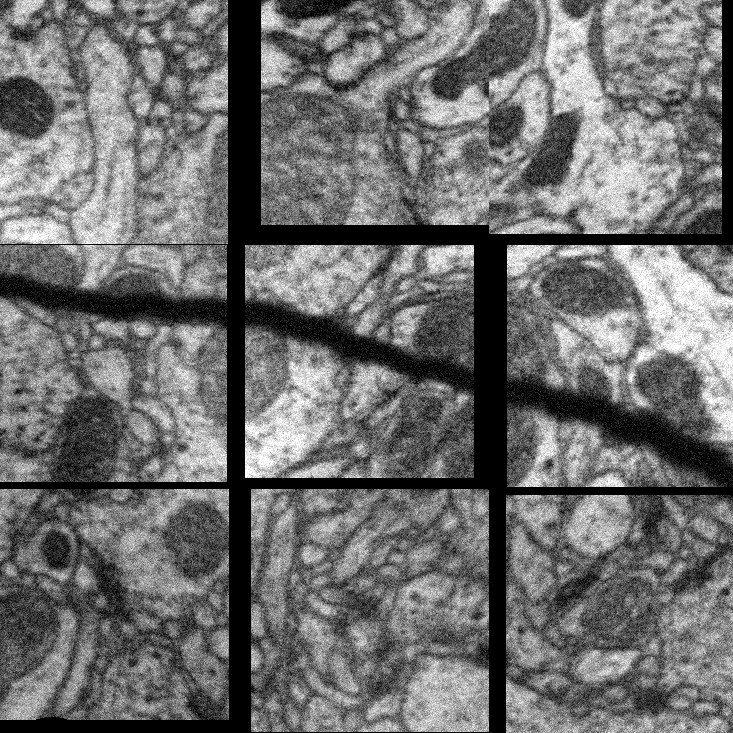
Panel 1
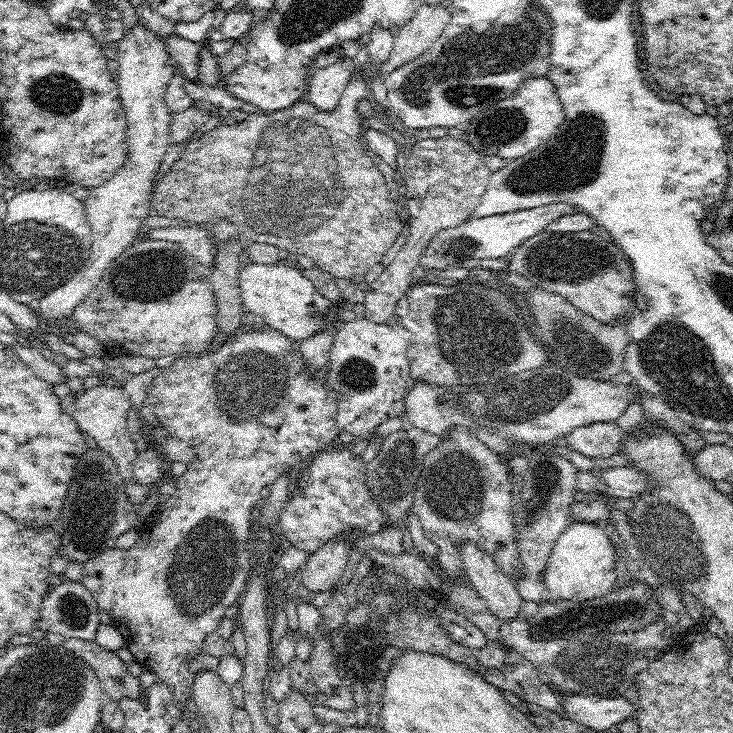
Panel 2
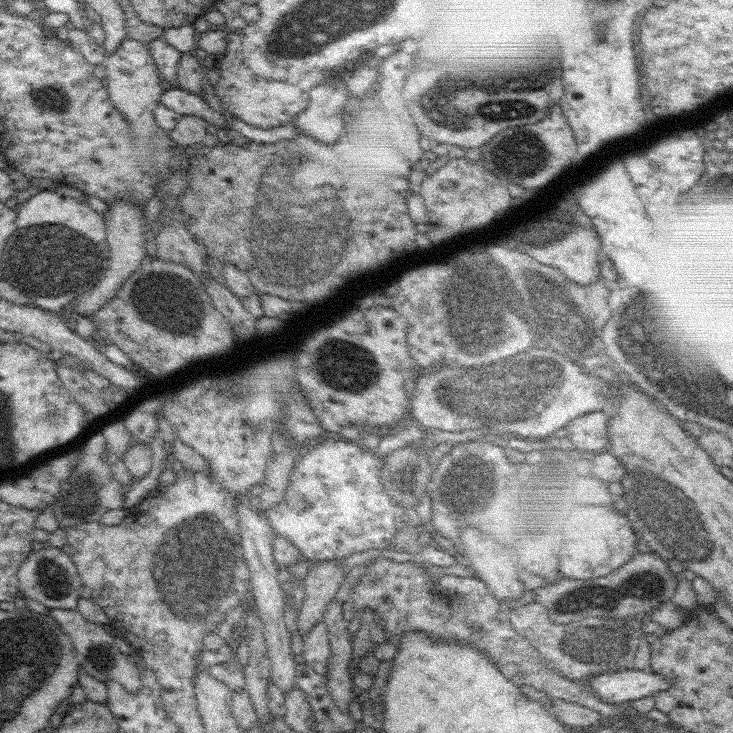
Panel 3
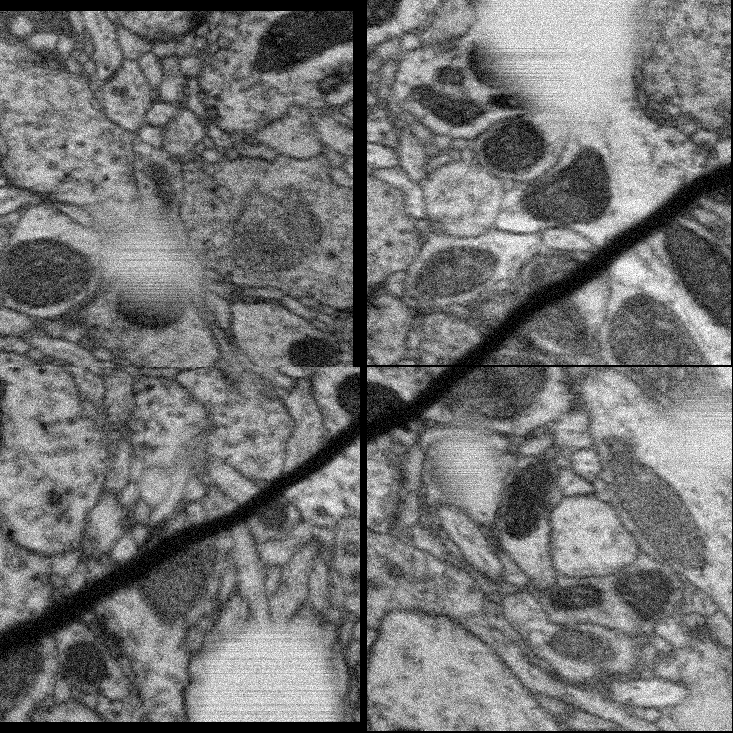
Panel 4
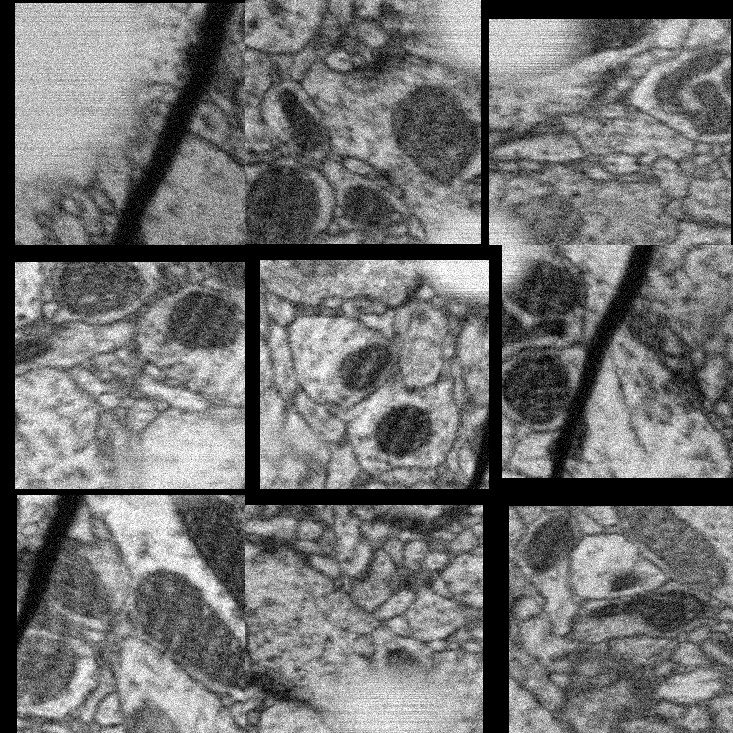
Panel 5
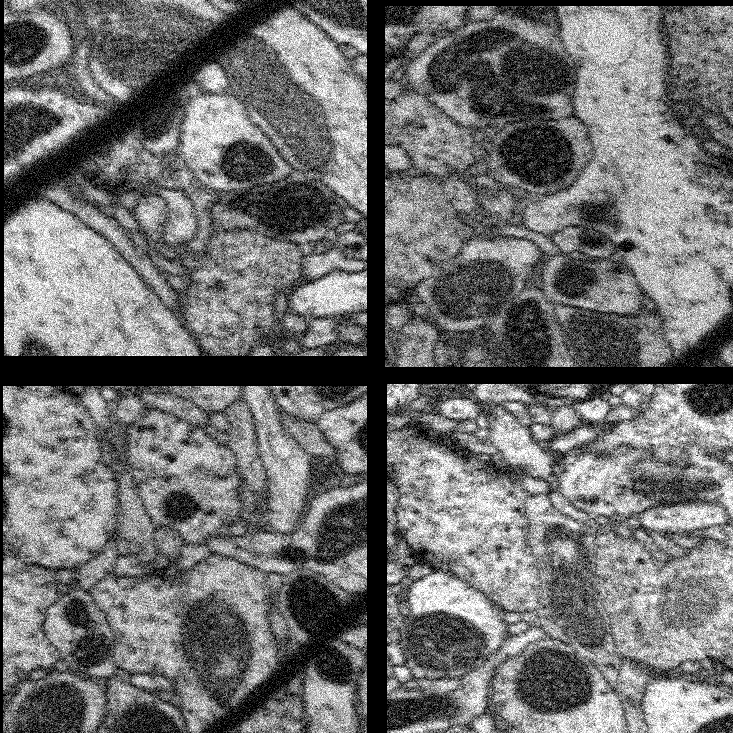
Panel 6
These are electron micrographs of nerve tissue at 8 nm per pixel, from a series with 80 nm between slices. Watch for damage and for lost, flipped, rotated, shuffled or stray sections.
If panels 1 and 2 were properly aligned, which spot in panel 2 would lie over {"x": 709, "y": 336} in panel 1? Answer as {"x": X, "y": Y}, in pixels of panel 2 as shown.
{"x": 714, "y": 312}

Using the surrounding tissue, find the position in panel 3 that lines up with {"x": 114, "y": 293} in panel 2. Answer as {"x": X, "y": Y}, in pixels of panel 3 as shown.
{"x": 137, "y": 308}

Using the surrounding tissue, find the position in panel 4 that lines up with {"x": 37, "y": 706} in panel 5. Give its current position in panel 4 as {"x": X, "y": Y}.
{"x": 498, "y": 427}

